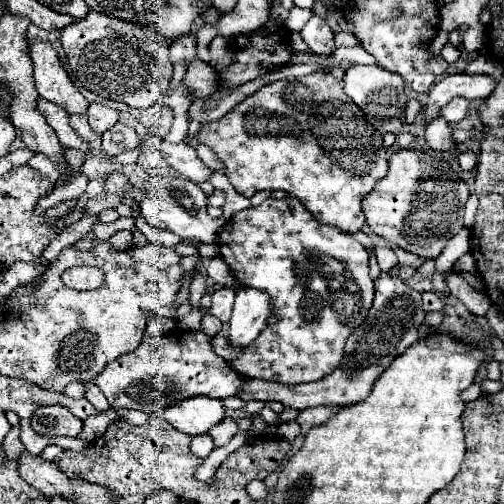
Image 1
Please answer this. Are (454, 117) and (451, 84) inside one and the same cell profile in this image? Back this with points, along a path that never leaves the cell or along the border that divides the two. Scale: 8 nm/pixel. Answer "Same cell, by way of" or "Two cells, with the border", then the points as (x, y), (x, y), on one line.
Two cells, with the border (440, 116), (442, 107), (457, 96), (465, 97), (473, 103)

